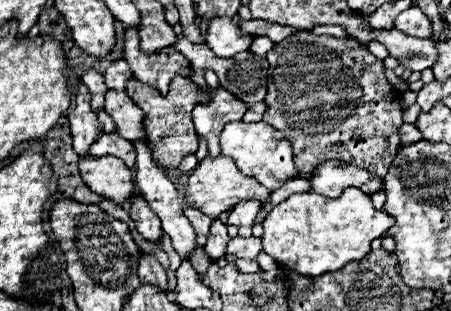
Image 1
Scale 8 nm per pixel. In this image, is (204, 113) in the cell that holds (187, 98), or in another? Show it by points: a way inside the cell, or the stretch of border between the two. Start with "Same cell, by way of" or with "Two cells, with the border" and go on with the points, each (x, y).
Two cells, with the border (199, 137), (198, 134), (196, 134), (194, 128), (192, 112), (198, 104), (210, 103), (209, 94)

